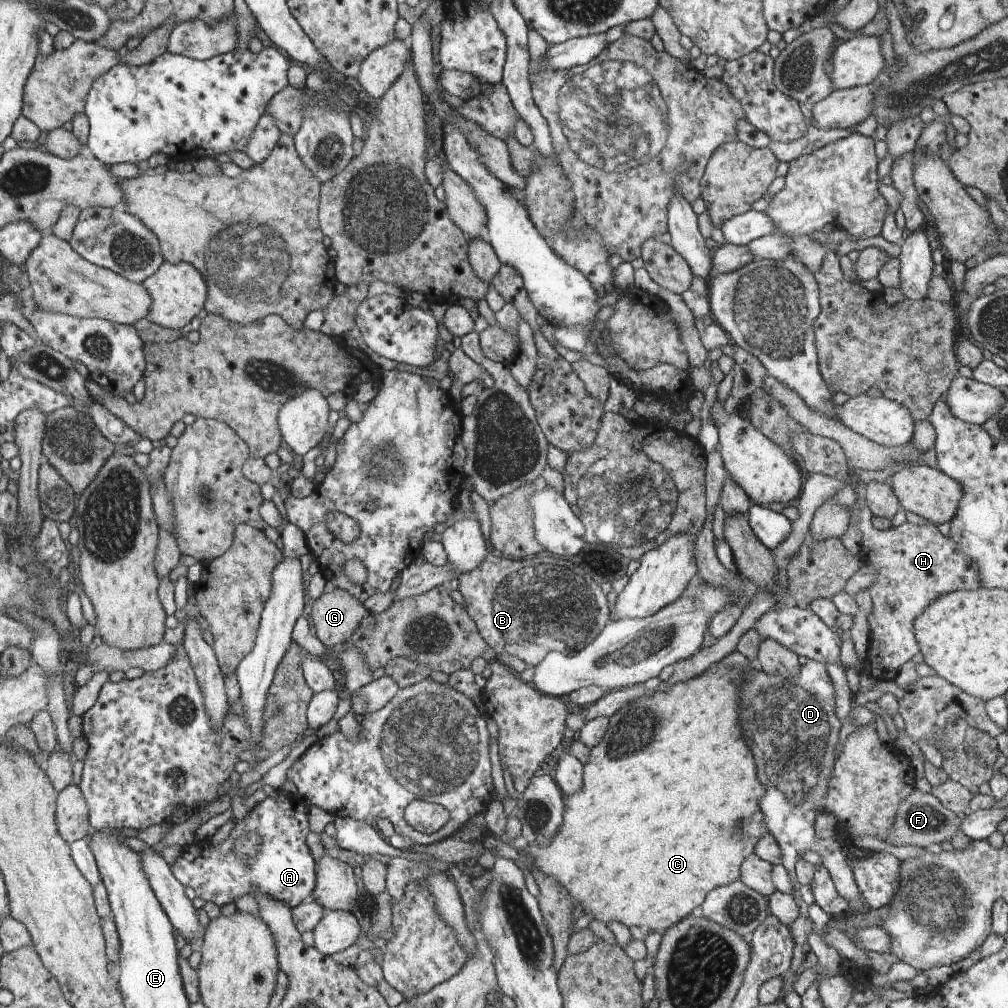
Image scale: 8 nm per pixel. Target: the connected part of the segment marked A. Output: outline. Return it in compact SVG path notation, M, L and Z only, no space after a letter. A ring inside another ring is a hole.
M278 790L276 796L266 798L252 808L243 820L236 821L222 844L195 840L191 845L183 846L171 870L185 887L190 886L196 892L197 897L206 902L214 902L219 907L236 902L244 894L253 896L255 887L294 908L310 899L317 881L317 876L314 876L317 864L306 846L306 834L308 816L301 795L290 796ZM252 832L256 832L262 842L258 846L258 854L246 864L234 854L233 846L238 838Z

